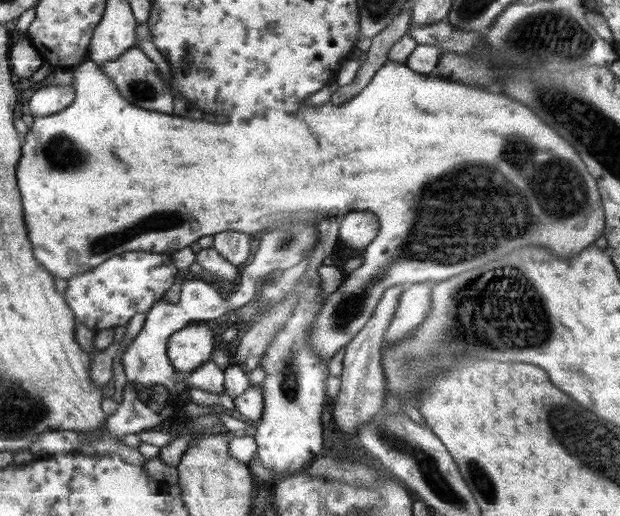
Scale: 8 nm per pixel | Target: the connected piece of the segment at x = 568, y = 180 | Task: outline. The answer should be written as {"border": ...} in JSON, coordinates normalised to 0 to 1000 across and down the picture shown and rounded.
{"border":[[[137,116],[115,132],[118,138],[118,198],[79,225],[55,227],[55,238],[45,252],[40,279],[35,283],[34,306],[26,322],[26,347],[35,380],[39,428],[52,473],[55,498],[87,539],[108,543],[116,535],[134,531],[156,519],[174,500],[200,486],[240,486],[250,492],[276,492],[292,481],[306,479],[326,457],[344,457],[360,448],[382,448],[408,453],[442,444],[463,428],[482,424],[511,432],[527,421],[552,422],[569,409],[600,411],[613,430],[611,450],[595,481],[589,481],[585,510],[558,531],[553,548],[521,585],[515,610],[508,614],[497,651],[498,674],[515,698],[532,700],[553,672],[563,669],[569,653],[598,618],[602,605],[621,562],[631,554],[653,550],[708,548],[727,535],[737,535],[750,523],[763,523],[792,504],[802,504],[811,492],[821,492],[844,477],[879,477],[898,496],[923,498],[935,490],[944,477],[958,473],[974,450],[974,403],[965,370],[961,349],[950,337],[945,318],[934,298],[900,256],[885,248],[873,229],[866,229],[852,205],[808,180],[753,167],[724,157],[703,143],[682,145],[663,136],[655,124],[626,116],[598,151],[595,165],[576,186],[555,203],[537,205],[532,198],[515,209],[485,209],[479,221],[447,221],[447,233],[427,229],[376,236],[376,240],[340,240],[327,233],[302,233],[289,225],[269,225],[256,217],[240,217],[215,205],[190,178],[189,169],[171,147],[160,124]]]}

